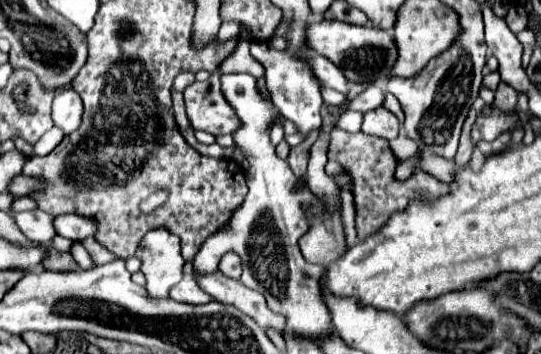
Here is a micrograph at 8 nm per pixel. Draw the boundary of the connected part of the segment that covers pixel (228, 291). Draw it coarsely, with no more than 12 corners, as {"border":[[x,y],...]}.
{"border":[[219,270],[195,280],[221,304],[285,336],[285,320],[265,298]]}

